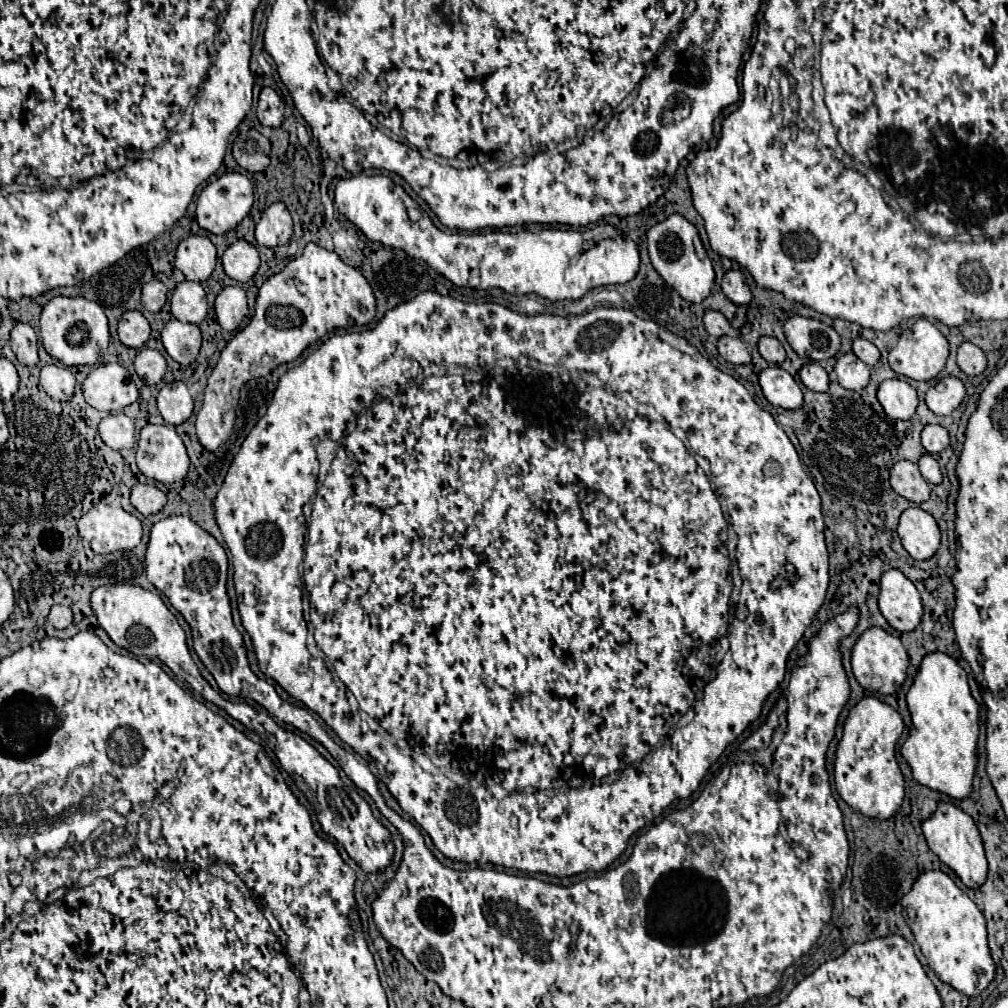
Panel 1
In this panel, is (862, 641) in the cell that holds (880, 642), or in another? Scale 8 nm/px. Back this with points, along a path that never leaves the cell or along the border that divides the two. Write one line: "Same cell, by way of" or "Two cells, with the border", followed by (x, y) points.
Same cell, by way of (867, 637)

